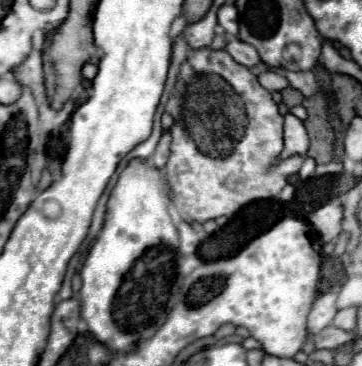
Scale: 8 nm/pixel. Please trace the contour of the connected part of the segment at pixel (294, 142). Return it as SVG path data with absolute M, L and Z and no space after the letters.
M287 112L285 114L285 148L279 154L279 160L289 158L293 154L305 156L307 150L309 150L309 136L307 136L303 122L297 116L293 116L291 112Z

